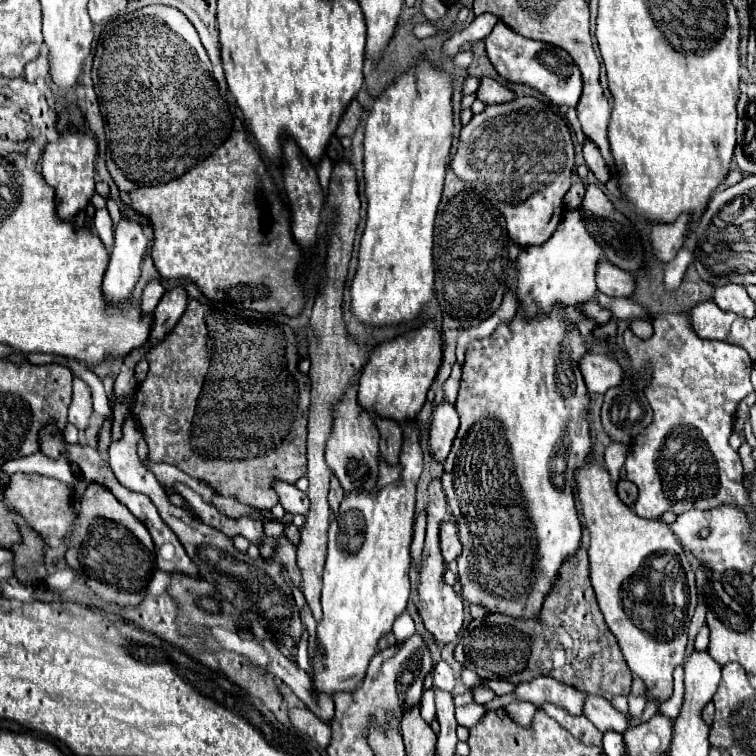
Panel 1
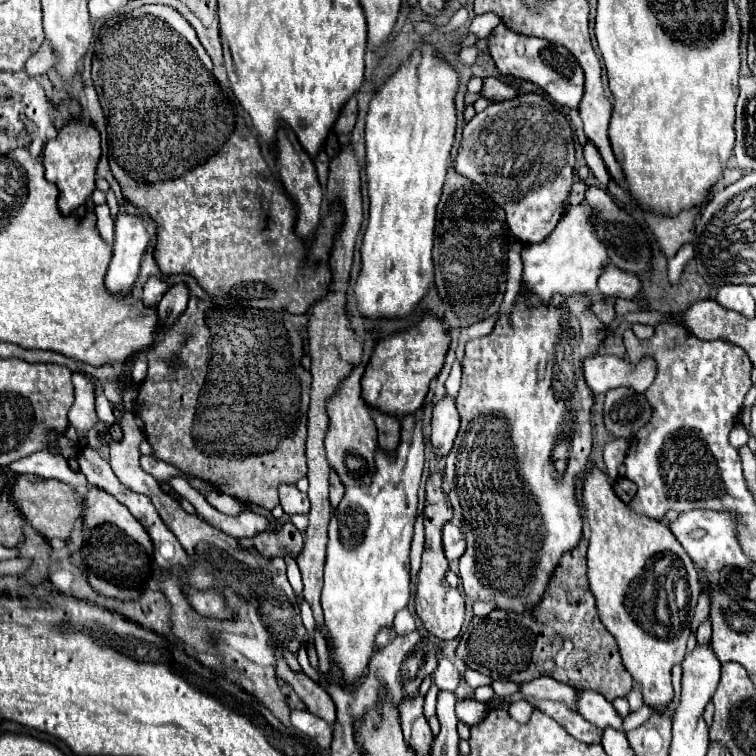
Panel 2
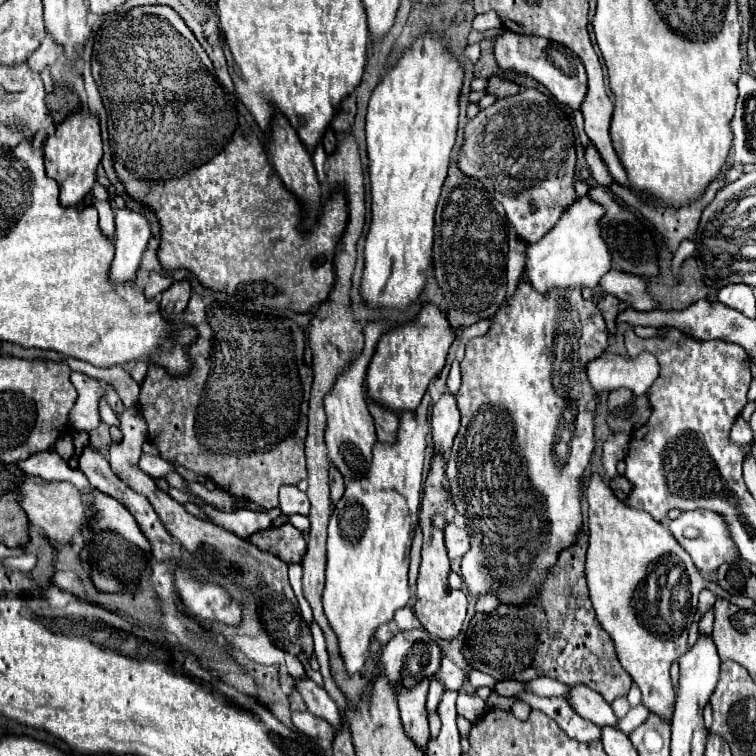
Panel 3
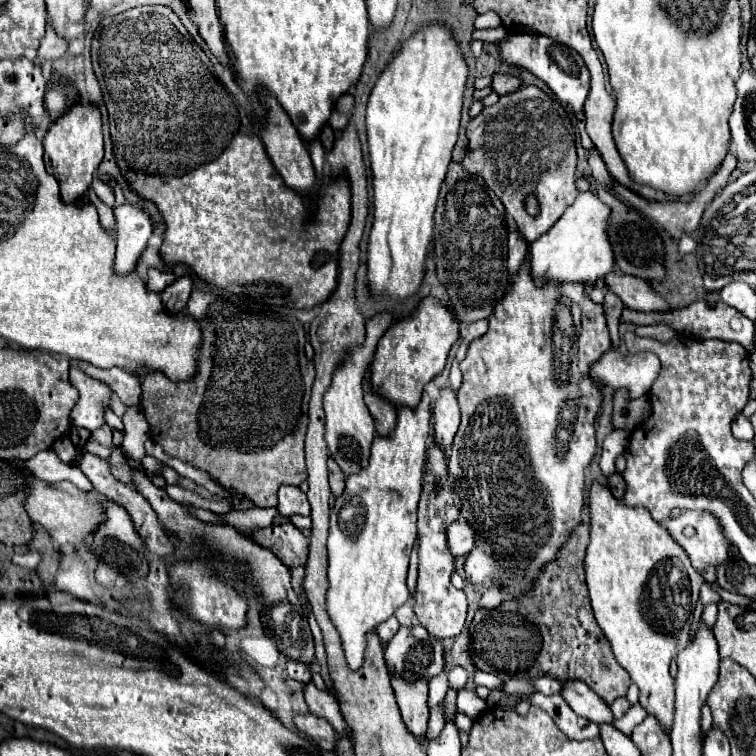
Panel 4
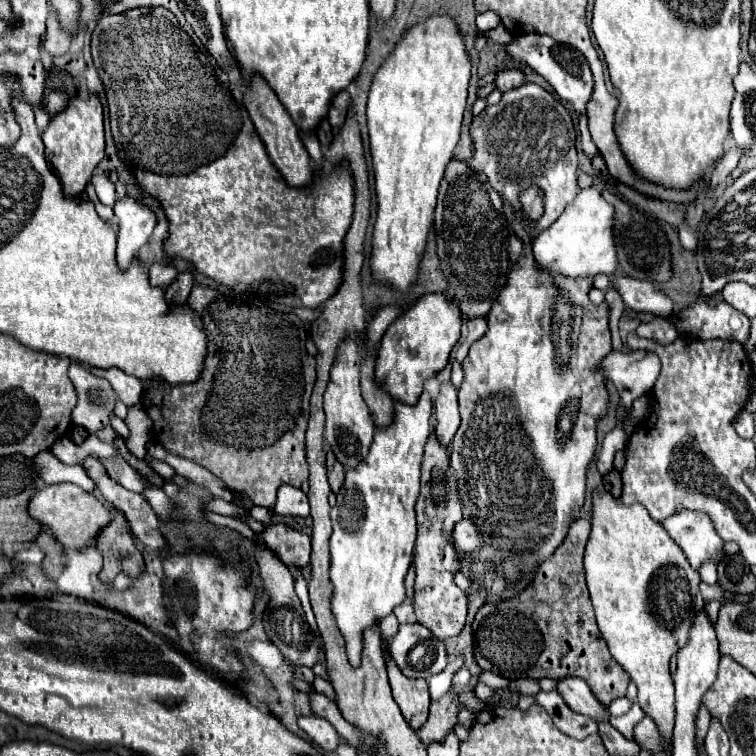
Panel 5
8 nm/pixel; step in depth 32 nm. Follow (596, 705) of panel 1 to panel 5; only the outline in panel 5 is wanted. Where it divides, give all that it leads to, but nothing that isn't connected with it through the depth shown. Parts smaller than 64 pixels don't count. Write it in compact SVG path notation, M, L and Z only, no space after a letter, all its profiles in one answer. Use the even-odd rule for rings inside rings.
M562 678L558 680L558 692L564 698L564 702L578 714L584 714L596 722L604 722L610 718L608 708L588 688L588 684L580 678Z

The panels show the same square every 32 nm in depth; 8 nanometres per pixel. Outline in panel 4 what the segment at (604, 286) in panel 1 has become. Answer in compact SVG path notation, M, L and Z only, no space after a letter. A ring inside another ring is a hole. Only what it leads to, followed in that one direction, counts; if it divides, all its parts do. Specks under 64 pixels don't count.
M610 272L608 276L604 276L604 286L616 296L620 296L620 300L632 310L640 310L640 312L668 310L668 304L658 294L654 294L650 284L642 278Z

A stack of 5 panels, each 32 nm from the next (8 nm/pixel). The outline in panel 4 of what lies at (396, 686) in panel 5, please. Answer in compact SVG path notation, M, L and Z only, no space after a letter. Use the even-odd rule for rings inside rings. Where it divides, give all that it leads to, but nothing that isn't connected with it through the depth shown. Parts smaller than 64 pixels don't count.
M392 678L392 688L396 694L396 702L402 712L404 724L408 724L408 730L412 736L416 736L420 742L426 742L426 730L428 730L428 680L418 680L414 684L404 682L402 678Z

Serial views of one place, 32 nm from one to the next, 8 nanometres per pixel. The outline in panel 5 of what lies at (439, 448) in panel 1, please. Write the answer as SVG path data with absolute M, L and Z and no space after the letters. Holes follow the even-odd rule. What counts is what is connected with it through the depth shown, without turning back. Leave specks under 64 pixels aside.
M446 382L440 388L440 396L434 402L434 414L436 414L436 438L440 444L450 446L452 438L460 426L460 412L458 412L458 400L456 400L456 388Z

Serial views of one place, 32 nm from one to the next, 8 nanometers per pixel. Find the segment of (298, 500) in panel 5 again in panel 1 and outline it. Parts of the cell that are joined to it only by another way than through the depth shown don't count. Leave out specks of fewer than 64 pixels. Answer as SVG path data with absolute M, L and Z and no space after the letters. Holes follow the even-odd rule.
M274 480L272 488L278 494L280 504L284 506L286 512L290 512L290 514L306 514L308 512L310 502L308 502L306 492L300 492L294 484L288 484L284 480Z

